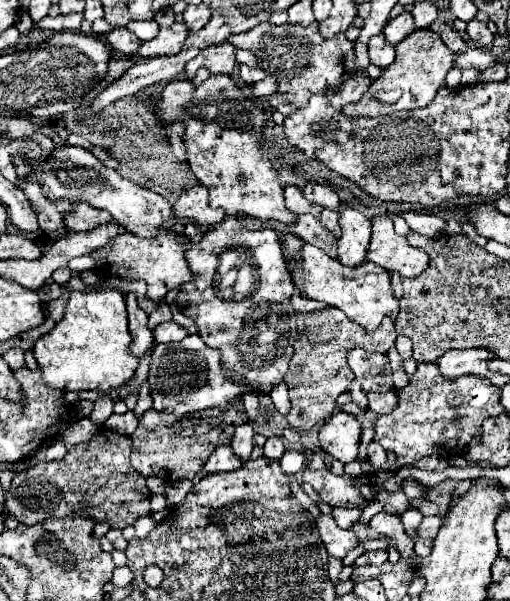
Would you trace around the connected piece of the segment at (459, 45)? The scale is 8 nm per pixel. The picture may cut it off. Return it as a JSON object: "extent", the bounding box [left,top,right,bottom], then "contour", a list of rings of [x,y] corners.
{"extent":[428,20,468,52],"contour":[[[436,20],[432,26],[428,26],[430,30],[438,32],[444,40],[444,44],[452,50],[452,52],[464,52],[468,48],[468,42],[460,36],[460,32],[456,32],[454,28],[450,28],[448,24],[444,24],[442,20]]]}

